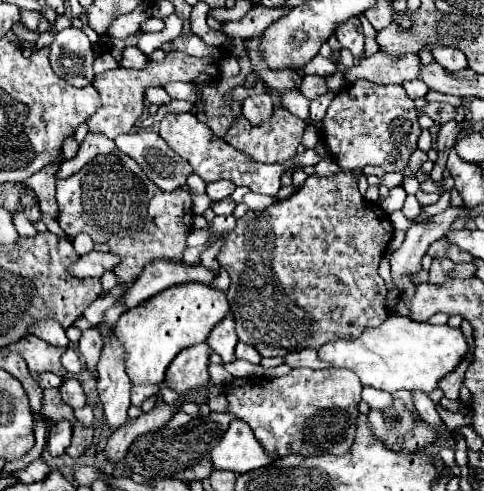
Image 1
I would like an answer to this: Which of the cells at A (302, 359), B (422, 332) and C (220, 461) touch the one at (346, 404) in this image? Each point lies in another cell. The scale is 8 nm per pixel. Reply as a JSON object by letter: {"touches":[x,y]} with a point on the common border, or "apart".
{"A":{"touches":[311,368]},"B":{"touches":[351,370]},"C":{"touches":[256,436]}}

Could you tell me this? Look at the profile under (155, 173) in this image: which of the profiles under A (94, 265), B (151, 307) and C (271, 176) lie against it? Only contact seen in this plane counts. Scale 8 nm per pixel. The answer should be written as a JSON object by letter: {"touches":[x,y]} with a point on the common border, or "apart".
{"A":"apart","B":"apart","C":{"touches":[174,150]}}

